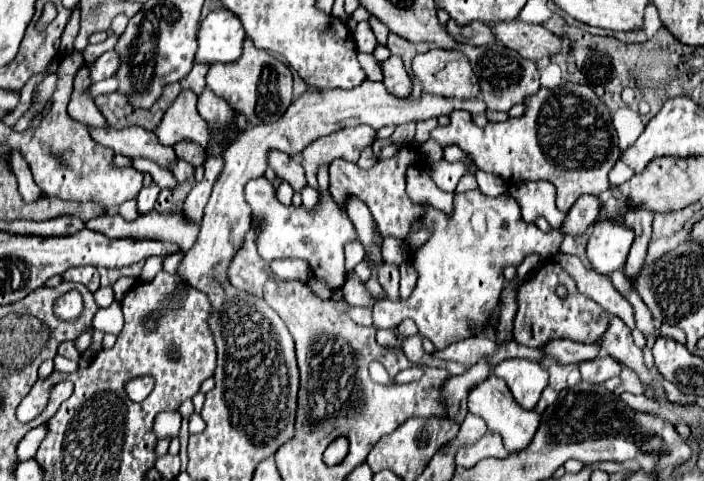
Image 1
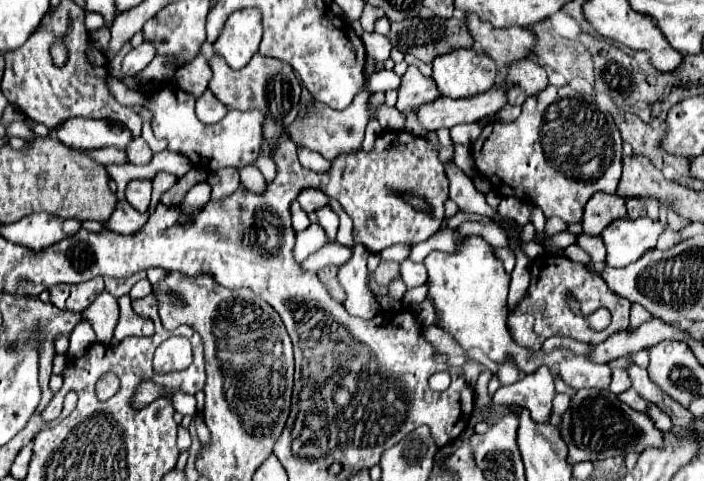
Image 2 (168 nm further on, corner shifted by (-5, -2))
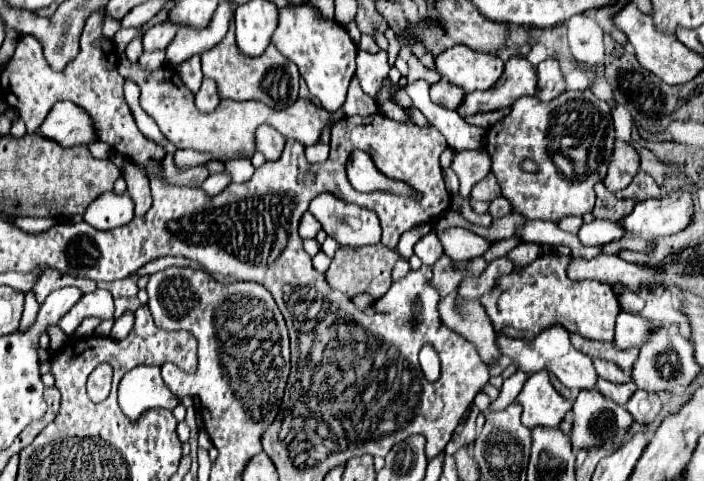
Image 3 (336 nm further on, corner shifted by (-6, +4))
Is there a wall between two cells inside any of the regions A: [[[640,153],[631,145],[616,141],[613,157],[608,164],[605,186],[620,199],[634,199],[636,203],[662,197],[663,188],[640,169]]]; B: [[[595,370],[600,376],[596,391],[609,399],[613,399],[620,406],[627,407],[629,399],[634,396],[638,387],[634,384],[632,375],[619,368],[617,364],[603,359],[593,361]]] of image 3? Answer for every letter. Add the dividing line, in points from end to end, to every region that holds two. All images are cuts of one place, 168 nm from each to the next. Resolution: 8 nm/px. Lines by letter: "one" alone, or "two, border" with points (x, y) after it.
A: two, border (640, 169), (630, 182), (616, 193)
B: two, border (599, 377), (615, 383), (624, 383), (632, 380)

